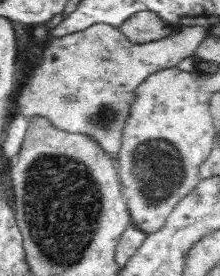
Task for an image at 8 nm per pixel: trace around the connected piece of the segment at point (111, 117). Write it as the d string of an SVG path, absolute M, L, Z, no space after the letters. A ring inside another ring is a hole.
M95 24L81 32L67 33L46 43L43 60L31 70L27 84L17 96L16 109L27 118L33 116L46 118L56 130L88 136L101 151L107 152L113 166L117 167L115 162L118 160L117 152L122 147L123 131L129 112L137 99L137 88L156 72L176 67L183 58L194 56L195 50L204 42L203 37L204 31L199 27L186 27L179 28L179 32L172 32L161 40L133 44L119 28L105 24Z

